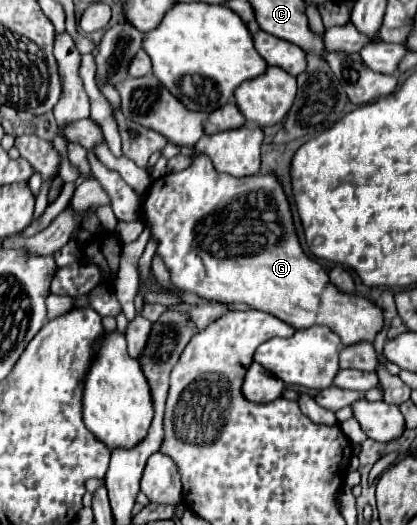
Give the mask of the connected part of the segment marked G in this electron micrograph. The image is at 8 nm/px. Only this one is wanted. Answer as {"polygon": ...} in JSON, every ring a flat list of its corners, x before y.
{"polygon":[[208,155,196,157,190,167,152,181,142,203,142,221,156,241,156,255,166,263,172,285,180,291,196,293,208,301,222,301,230,305,246,303,282,319,294,329,326,325,342,339,342,345,358,341,372,343,374,335,382,329,384,315,380,305,364,297,338,291,328,281,320,263,302,251,294,231,290,205,274,175,236,179,226,173,218,173]]}

